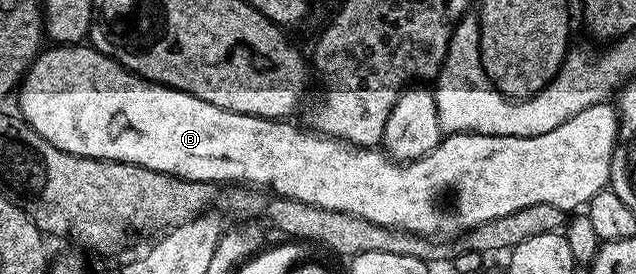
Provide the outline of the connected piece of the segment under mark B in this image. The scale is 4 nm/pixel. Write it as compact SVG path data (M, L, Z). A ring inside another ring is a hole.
M53 45L42 50L34 59L29 70L25 72L17 95L17 107L20 118L24 119L30 127L39 133L55 149L63 149L63 153L75 153L79 157L91 157L92 159L110 159L116 163L134 163L143 169L158 171L164 175L173 175L177 179L187 179L190 183L216 183L218 185L252 185L257 189L268 189L274 196L282 199L298 199L312 207L338 211L339 213L351 214L355 217L363 217L375 225L394 227L396 231L410 231L416 235L422 235L425 239L436 239L438 241L453 241L458 237L468 236L471 229L479 225L487 225L487 221L495 221L499 217L507 217L507 213L515 213L515 209L527 209L527 205L555 205L555 209L563 209L566 213L573 213L576 207L584 208L593 200L600 191L609 187L609 174L611 173L611 161L615 149L619 145L617 128L619 126L619 112L612 102L596 103L583 113L575 113L563 125L551 129L551 133L543 133L539 137L499 137L498 135L462 135L446 134L438 147L431 149L421 159L410 159L408 161L394 161L385 154L384 150L372 147L354 147L352 143L345 143L341 139L333 139L330 135L320 134L304 126L296 127L293 121L283 119L264 119L247 113L231 113L227 109L219 109L219 105L211 105L211 101L203 101L191 93L177 91L173 87L164 87L162 83L153 83L150 79L142 79L141 76L133 74L121 63L116 63L111 57L107 57L102 51L96 51L91 45L58 46Z

